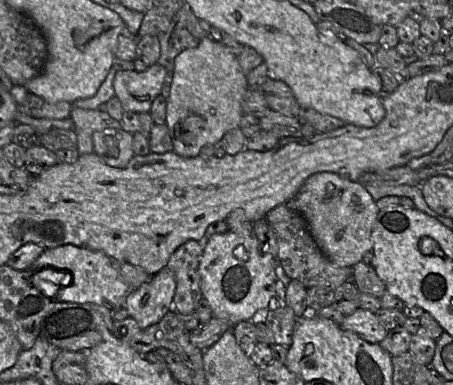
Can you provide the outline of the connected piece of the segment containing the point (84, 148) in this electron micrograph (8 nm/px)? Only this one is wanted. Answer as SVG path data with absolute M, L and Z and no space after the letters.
M72 108L70 117L77 137L77 151L80 155L94 153L92 135L105 128L122 129L121 122L100 109Z

